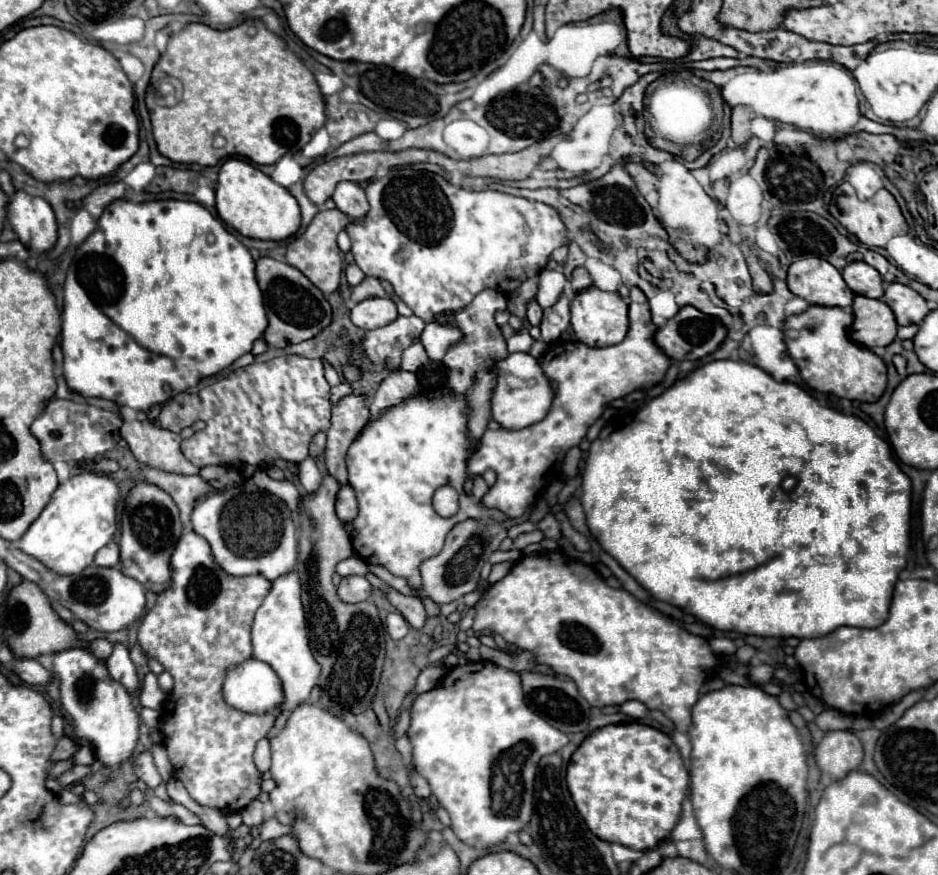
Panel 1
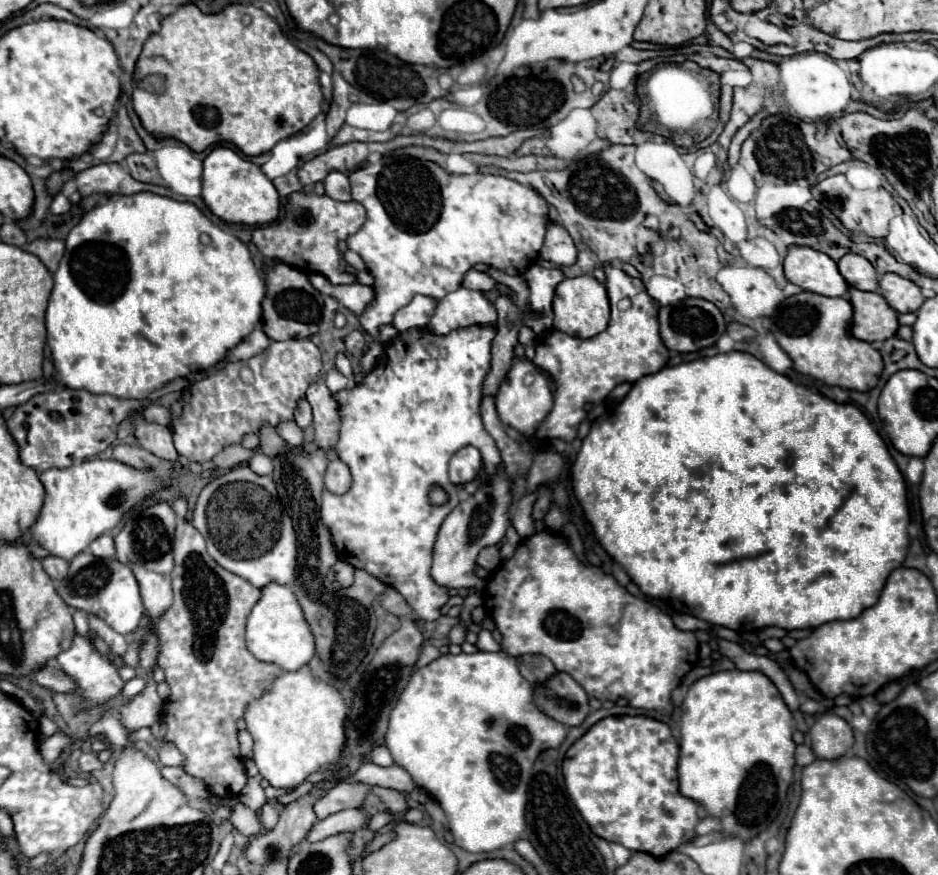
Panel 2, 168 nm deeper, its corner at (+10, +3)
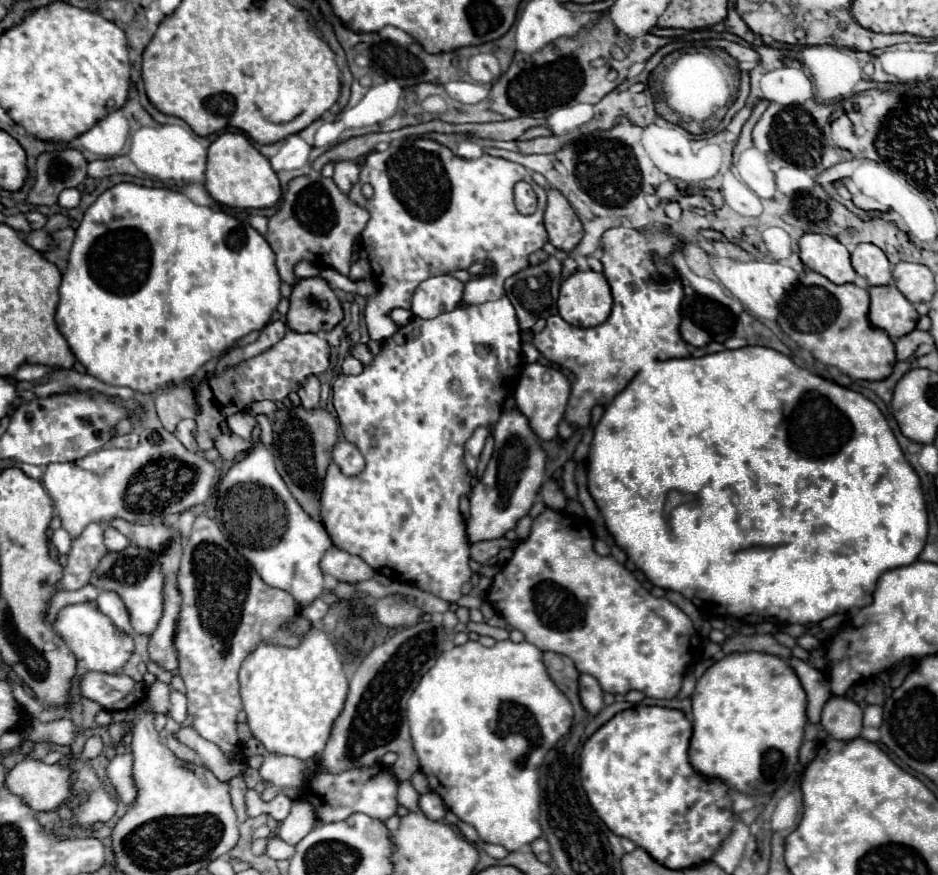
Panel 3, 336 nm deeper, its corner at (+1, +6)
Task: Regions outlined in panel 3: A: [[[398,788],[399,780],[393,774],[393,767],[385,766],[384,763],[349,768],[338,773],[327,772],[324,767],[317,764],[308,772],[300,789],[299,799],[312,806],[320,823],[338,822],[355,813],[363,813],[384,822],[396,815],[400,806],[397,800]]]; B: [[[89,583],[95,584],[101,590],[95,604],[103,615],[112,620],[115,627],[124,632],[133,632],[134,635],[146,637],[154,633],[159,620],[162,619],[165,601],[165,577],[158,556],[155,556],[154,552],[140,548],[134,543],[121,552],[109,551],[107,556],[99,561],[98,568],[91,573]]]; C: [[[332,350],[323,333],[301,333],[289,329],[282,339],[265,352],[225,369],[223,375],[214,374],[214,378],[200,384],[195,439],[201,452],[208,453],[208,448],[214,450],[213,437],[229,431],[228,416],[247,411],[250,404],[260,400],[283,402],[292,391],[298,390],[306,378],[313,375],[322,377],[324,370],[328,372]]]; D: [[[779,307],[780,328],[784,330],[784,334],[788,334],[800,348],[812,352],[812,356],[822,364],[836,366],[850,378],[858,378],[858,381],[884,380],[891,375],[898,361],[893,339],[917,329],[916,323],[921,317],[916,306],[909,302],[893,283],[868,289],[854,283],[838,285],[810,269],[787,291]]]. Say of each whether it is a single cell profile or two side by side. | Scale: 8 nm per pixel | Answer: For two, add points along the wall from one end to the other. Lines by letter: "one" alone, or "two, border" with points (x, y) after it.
A: one
B: two, border (101, 591), (112, 590), (121, 597), (128, 612), (132, 631)
C: one
D: two, border (868, 288), (868, 319), (875, 326), (880, 327), (892, 339)

